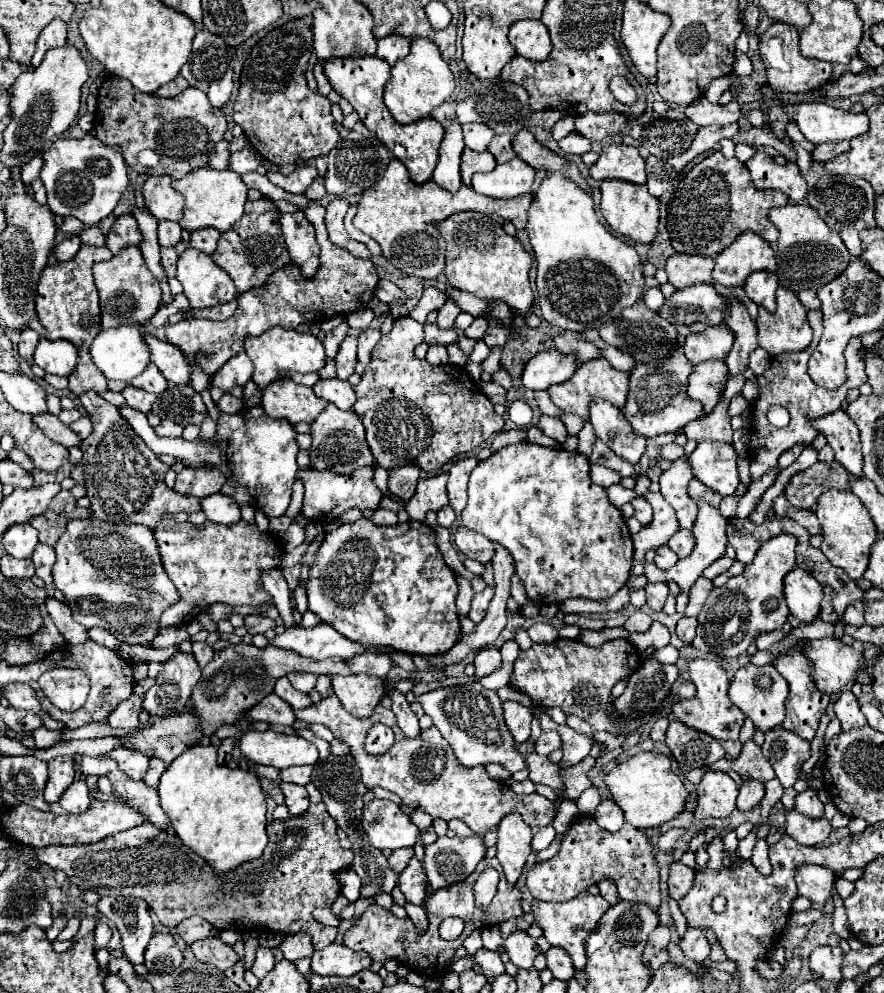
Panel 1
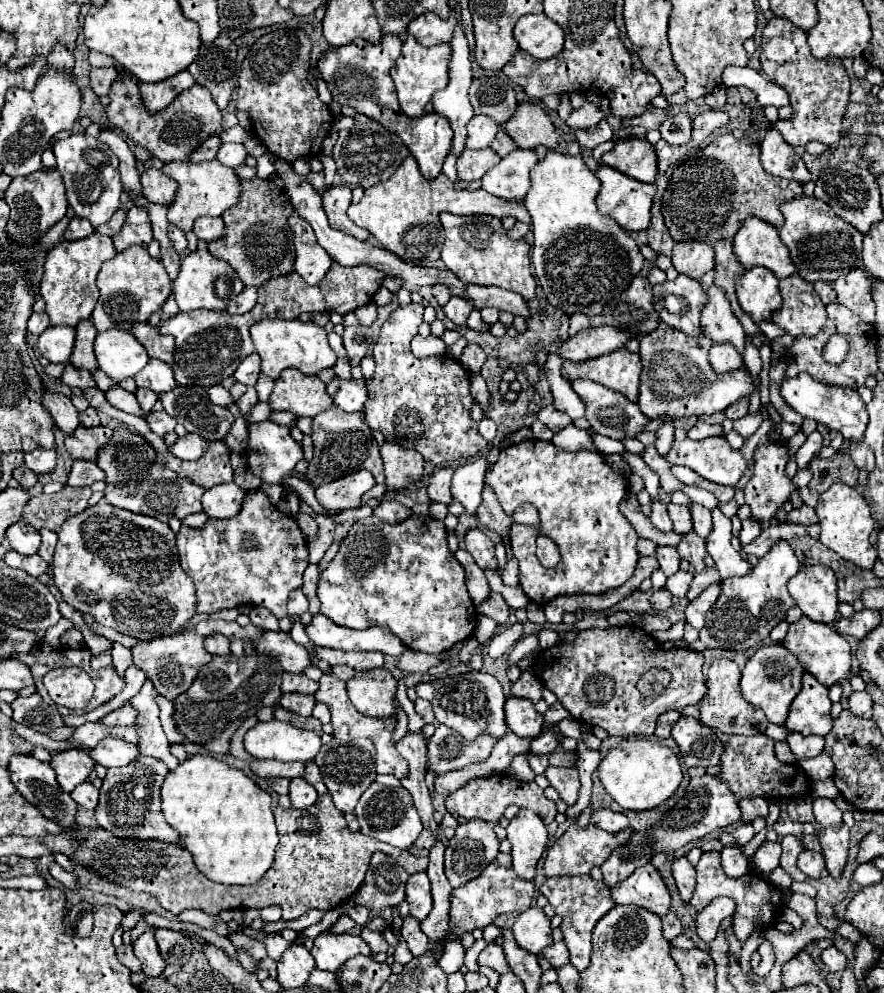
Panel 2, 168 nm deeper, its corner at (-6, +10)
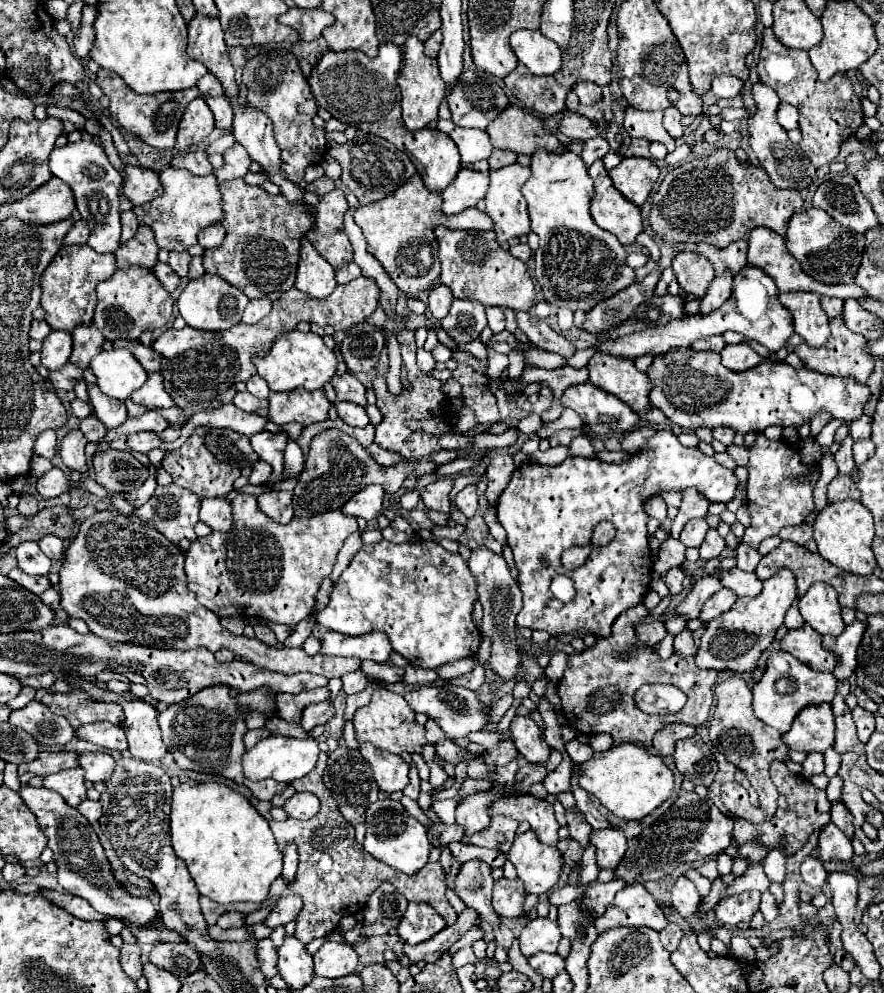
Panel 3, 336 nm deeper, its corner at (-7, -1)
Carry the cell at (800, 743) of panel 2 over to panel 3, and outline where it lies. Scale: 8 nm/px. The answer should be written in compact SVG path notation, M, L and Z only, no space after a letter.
M809 753L807 759L803 761L803 775L819 775L823 773L823 755L821 753Z

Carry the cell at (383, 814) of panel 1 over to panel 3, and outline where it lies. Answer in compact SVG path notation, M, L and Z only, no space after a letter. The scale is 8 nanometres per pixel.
M389 797L371 803L365 811L365 851L377 857L379 861L399 869L401 873L415 873L419 867L427 863L431 845L427 841L427 829L413 819L401 801L393 801Z

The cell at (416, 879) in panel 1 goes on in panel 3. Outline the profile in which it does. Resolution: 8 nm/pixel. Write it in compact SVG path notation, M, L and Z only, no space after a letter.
M411 901L397 927L397 933L401 935L403 941L417 945L421 941L427 941L435 933L439 933L443 927L445 927L445 921L435 911L433 905Z

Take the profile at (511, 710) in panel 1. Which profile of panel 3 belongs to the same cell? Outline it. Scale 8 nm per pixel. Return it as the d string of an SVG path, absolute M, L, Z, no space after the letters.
M515 715L511 721L511 737L517 751L531 763L543 763L549 757L551 747L545 743L543 731L531 717Z

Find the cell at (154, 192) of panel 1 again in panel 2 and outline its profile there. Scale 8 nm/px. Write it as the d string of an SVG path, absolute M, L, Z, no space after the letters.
M146 168L140 174L140 184L142 184L144 198L162 206L168 206L178 190L178 184L172 178L168 178L162 170L156 168Z

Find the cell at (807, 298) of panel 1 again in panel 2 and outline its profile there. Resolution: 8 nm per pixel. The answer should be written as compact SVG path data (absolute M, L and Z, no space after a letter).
M816 282L814 288L816 288L816 292L818 292L818 296L822 298L824 304L836 302L836 292L834 292L834 288L832 288L830 282Z

